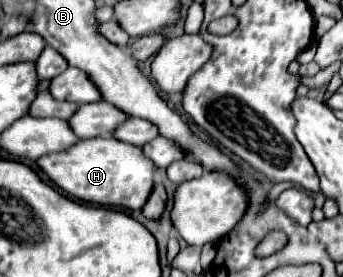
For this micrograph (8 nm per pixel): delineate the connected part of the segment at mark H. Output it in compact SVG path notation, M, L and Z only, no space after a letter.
M116 138L80 140L66 152L42 156L40 160L36 160L36 164L64 192L92 204L142 210L154 188L156 166L152 164L152 160L148 160L148 156L140 152L140 146L124 144Z

